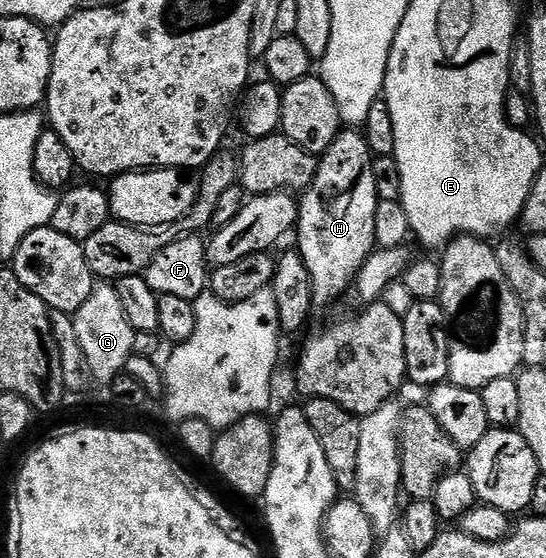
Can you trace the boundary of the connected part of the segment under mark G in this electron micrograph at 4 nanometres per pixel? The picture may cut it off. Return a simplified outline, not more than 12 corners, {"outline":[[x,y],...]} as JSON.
{"outline":[[94,286],[73,315],[86,371],[124,372],[135,332],[116,286]]}

